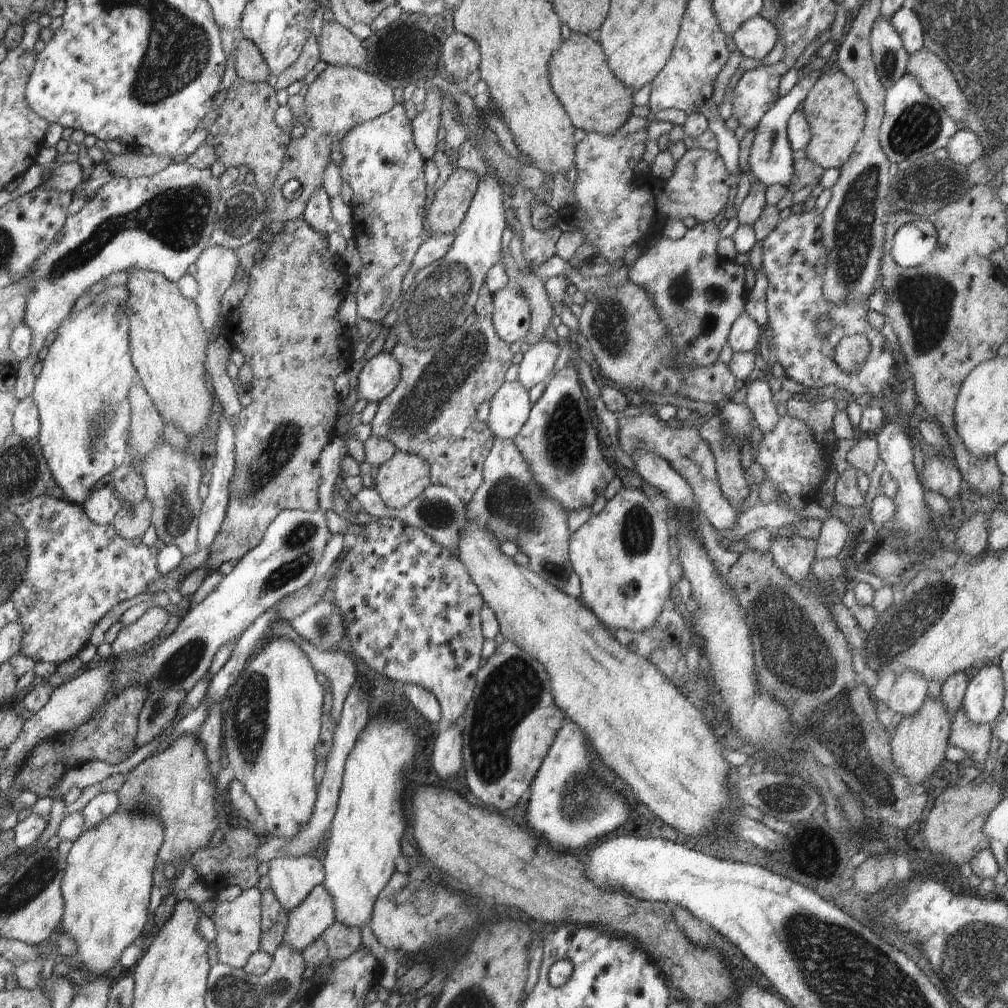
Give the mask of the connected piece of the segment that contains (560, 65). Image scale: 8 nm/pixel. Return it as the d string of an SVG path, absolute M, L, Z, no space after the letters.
M576 34L552 54L548 64L549 82L575 129L602 135L615 134L632 114L634 92L626 89L613 75L603 49L586 34Z

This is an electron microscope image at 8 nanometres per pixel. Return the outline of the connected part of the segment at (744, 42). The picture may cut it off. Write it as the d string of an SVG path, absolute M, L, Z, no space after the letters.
M761 15L749 16L733 33L734 44L744 57L763 60L777 43L777 31Z

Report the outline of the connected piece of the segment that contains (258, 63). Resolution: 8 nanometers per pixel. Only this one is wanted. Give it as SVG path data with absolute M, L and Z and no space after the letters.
M246 38L236 43L234 58L234 66L238 77L247 79L249 82L271 82L272 76L270 75L268 66L262 58L258 48Z

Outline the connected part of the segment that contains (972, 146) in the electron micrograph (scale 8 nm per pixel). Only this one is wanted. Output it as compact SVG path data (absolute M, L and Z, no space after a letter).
M969 129L957 131L948 145L945 147L948 151L948 159L956 165L966 168L972 162L981 159L984 156L984 150L979 142L978 136Z

